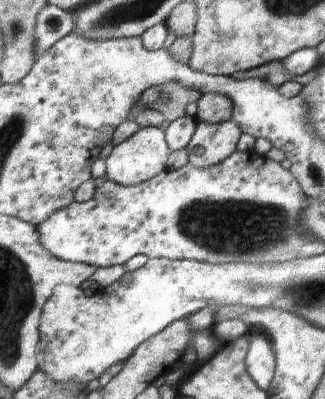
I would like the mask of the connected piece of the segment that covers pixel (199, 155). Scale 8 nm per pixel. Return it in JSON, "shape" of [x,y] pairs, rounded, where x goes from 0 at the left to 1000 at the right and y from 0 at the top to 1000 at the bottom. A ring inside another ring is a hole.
{"shape":[[[711,296],[711,308],[606,308],[578,358],[588,419],[655,419],[692,404],[729,373],[745,321]]]}

